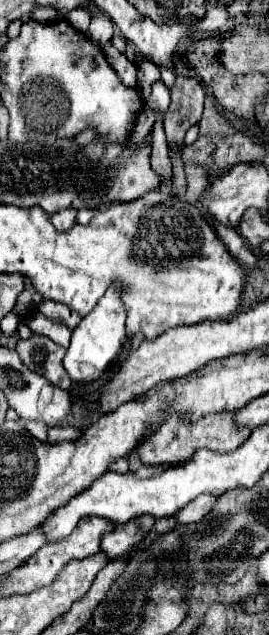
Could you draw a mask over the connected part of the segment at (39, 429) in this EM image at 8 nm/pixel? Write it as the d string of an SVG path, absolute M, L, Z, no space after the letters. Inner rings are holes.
M27 421L25 429L39 441L47 441L47 425L43 421Z

